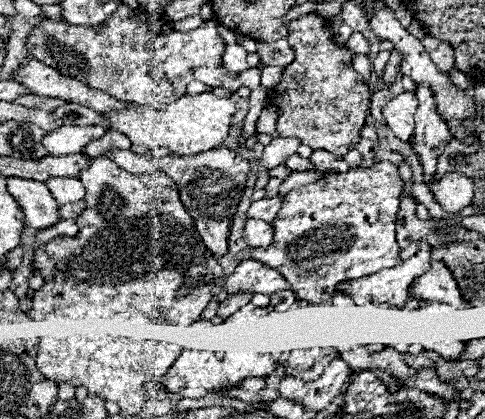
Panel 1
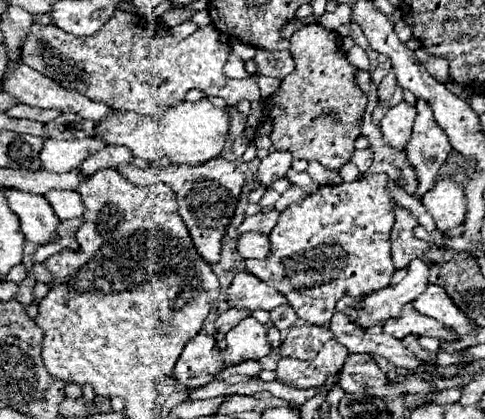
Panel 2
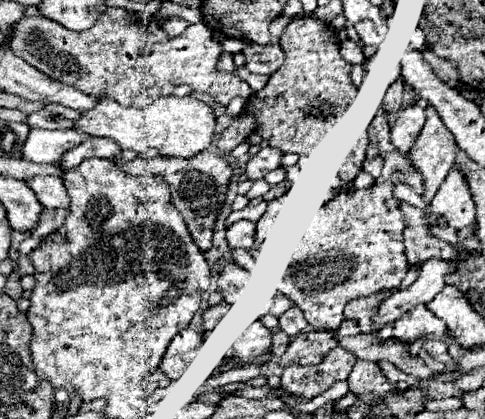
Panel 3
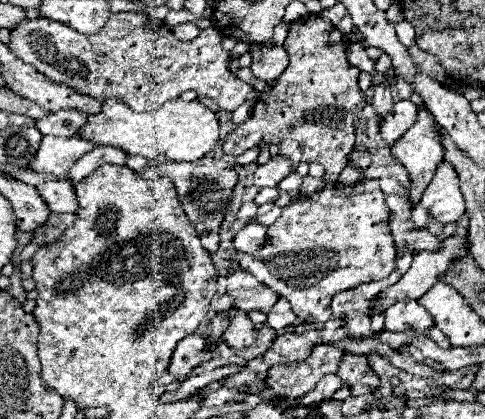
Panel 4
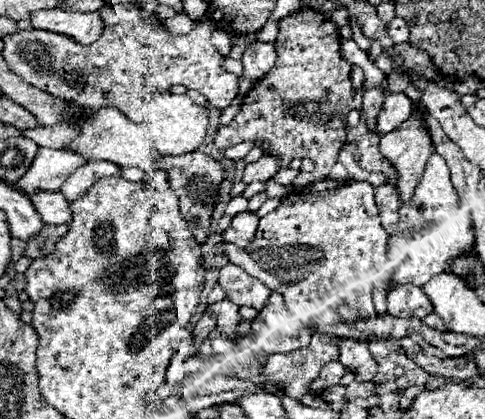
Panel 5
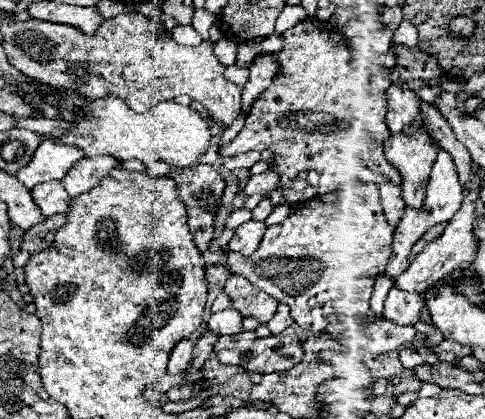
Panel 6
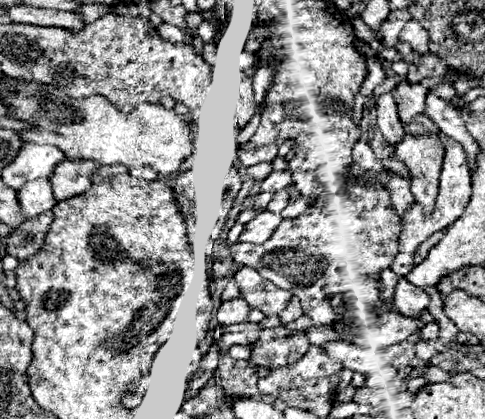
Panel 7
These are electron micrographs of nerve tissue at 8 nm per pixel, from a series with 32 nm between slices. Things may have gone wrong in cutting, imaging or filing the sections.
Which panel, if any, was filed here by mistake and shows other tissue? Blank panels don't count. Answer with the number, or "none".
none

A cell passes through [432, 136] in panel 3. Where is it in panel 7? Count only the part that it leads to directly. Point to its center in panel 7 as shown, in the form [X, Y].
[423, 153]

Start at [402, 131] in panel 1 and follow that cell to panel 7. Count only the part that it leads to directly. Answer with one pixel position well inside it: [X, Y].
[412, 99]

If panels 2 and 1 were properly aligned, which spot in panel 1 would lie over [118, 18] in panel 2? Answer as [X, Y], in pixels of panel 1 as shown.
[121, 10]

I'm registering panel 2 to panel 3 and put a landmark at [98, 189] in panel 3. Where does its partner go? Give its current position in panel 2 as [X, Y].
[109, 200]

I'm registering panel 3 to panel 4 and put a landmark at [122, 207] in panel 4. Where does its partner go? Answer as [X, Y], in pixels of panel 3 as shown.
[113, 202]

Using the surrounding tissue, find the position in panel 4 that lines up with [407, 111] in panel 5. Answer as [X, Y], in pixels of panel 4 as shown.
[414, 117]

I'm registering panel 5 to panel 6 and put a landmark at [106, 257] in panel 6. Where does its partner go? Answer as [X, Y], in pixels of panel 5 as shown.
[104, 264]

